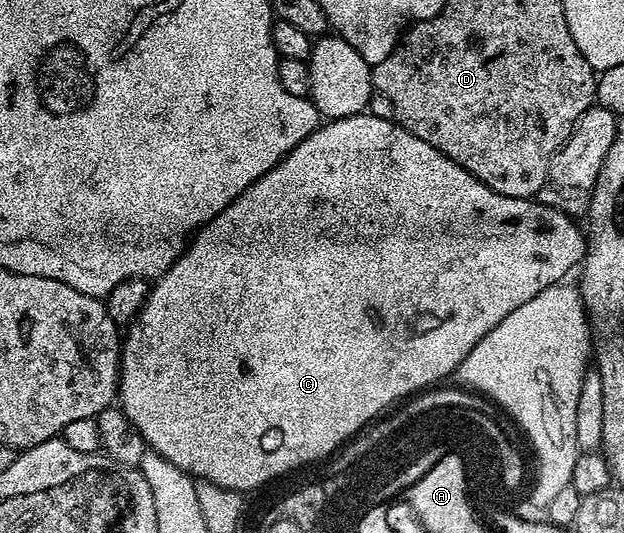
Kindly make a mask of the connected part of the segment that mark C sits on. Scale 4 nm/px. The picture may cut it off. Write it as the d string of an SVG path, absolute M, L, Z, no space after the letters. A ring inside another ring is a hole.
M364 112L324 121L308 138L301 140L301 144L297 144L297 148L293 148L287 153L272 170L265 172L265 176L257 179L244 194L237 196L237 200L233 200L233 204L224 208L212 222L206 222L200 230L195 231L193 237L188 241L187 249L183 251L183 255L164 274L160 274L158 278L154 279L153 285L148 289L147 299L141 312L135 321L126 327L125 337L121 342L118 397L121 399L123 414L135 425L136 432L146 440L148 447L154 453L165 456L170 462L177 464L177 468L181 468L196 480L212 482L226 490L248 492L247 490L255 490L258 486L273 481L274 478L282 479L289 472L289 468L296 468L297 464L310 459L310 457L315 458L331 452L350 430L355 430L355 426L359 426L365 419L371 418L371 414L379 411L379 406L387 406L387 402L391 402L391 398L399 398L408 392L413 392L415 388L424 387L435 376L448 374L452 368L460 366L469 356L469 352L473 352L473 348L478 342L489 332L493 332L493 328L497 328L497 324L501 324L501 320L505 320L505 316L509 316L509 312L513 312L515 308L521 308L521 304L525 304L525 300L533 300L533 296L545 292L545 288L560 285L566 279L563 277L582 263L587 254L584 227L582 225L579 227L575 223L578 221L572 215L559 209L558 206L548 204L546 201L544 201L545 203L539 201L530 198L501 196L501 192L493 192L493 188L489 188L481 180L477 180L477 176L473 176L465 168L461 168L461 164L457 164L453 160L449 160L449 156L437 152L437 148L433 148L433 144L425 144L425 140L417 140L417 136L413 136L394 120L379 119L377 116Z

